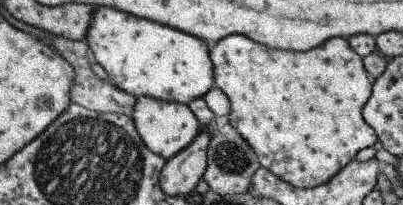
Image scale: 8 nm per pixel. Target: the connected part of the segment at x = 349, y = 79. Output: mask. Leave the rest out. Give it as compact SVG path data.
M230 35L209 49L209 54L214 66L214 83L230 100L229 124L250 144L261 167L286 183L297 188L326 183L358 151L372 147L379 140L362 119L362 107L370 99L373 82L362 59L342 37L334 37L306 53L292 53L258 45L242 35Z

